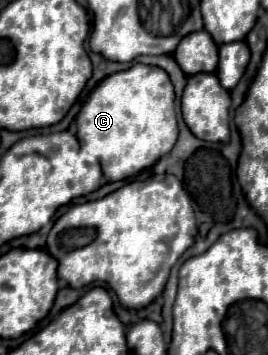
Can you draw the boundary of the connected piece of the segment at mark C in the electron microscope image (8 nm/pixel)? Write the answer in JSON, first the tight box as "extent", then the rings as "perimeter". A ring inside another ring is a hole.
{"extent":[76,64,178,180],"perimeter":[[[134,64],[128,70],[110,74],[94,88],[76,116],[76,124],[76,136],[82,142],[80,150],[102,166],[108,180],[136,176],[168,154],[178,140],[172,82],[162,68],[146,64]],[[142,140],[148,142],[144,142],[146,148],[142,148]]]}

